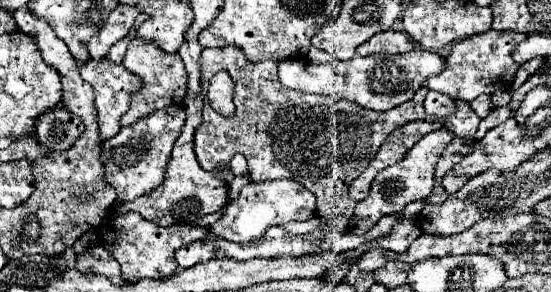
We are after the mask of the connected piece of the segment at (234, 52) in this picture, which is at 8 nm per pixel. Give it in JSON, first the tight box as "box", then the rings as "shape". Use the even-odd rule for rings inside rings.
{"box":[194,47,435,233],"shape":[[[226,47],[226,49],[204,49],[200,55],[200,85],[204,98],[202,123],[196,127],[194,133],[194,153],[198,157],[198,163],[206,169],[212,171],[214,167],[224,167],[228,169],[228,161],[232,159],[234,153],[242,153],[248,159],[248,169],[250,169],[250,177],[252,183],[260,183],[260,181],[272,181],[272,179],[292,179],[292,181],[300,181],[306,189],[310,189],[316,195],[316,217],[324,219],[322,229],[330,227],[330,231],[338,231],[344,233],[348,219],[354,213],[354,205],[356,201],[348,199],[348,183],[352,179],[356,179],[366,167],[368,163],[374,159],[374,155],[378,153],[380,145],[386,141],[386,137],[402,127],[408,121],[418,121],[424,117],[426,121],[434,121],[435,118],[428,116],[422,107],[422,101],[426,97],[429,89],[426,85],[422,85],[416,95],[412,97],[412,101],[406,101],[404,105],[398,105],[396,109],[384,111],[384,113],[376,113],[370,109],[364,109],[352,101],[336,101],[330,97],[320,97],[320,95],[310,95],[310,93],[302,93],[302,91],[292,91],[292,89],[284,89],[284,85],[278,79],[278,63],[264,59],[258,63],[252,63],[246,59],[246,55],[238,49],[238,47]],[[220,69],[226,69],[234,81],[234,103],[236,103],[236,115],[226,119],[222,115],[218,115],[212,107],[210,107],[207,97],[209,81],[214,73],[218,73]]]}

